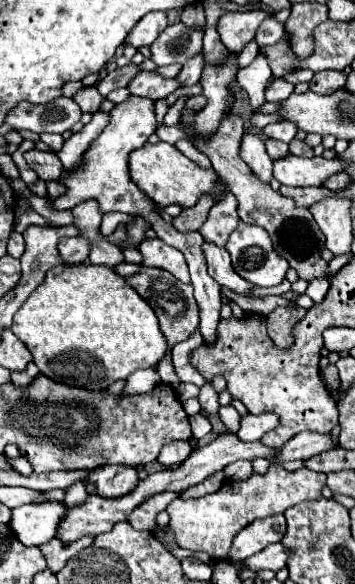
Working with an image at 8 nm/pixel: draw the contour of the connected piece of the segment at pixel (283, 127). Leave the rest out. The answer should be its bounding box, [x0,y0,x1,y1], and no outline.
[261,121,297,143]

